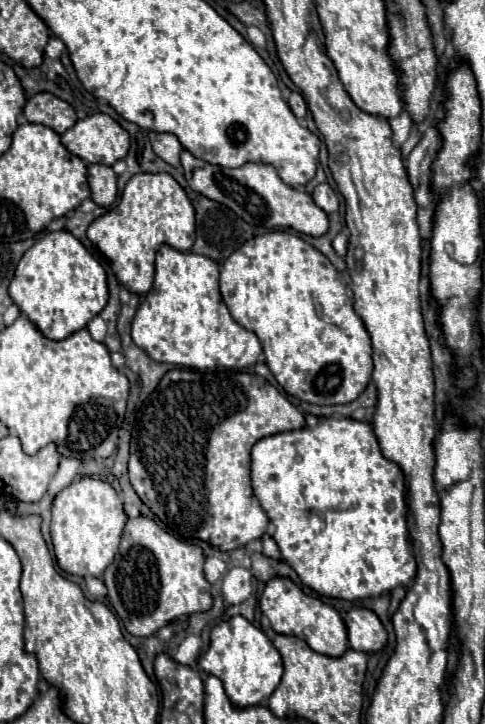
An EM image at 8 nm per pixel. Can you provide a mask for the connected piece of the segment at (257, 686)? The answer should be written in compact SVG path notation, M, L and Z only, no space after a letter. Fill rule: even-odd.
M242 616L216 624L210 632L210 646L200 656L200 668L222 680L232 704L244 708L266 704L282 678L282 658L266 632Z

